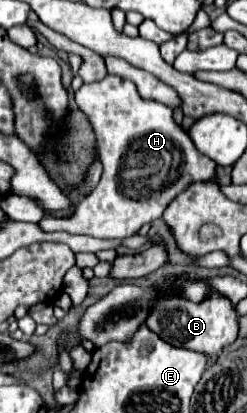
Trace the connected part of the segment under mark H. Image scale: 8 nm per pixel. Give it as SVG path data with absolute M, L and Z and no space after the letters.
M107 74L103 80L93 84L83 84L75 92L75 102L79 110L89 118L95 142L97 156L103 166L103 174L93 192L77 206L75 214L65 220L43 218L39 226L47 232L65 231L69 234L87 234L95 238L127 238L139 232L143 224L155 222L163 216L163 210L191 184L213 180L217 174L217 164L211 158L205 158L191 142L189 134L173 120L173 110L157 100L145 100L139 96L131 80L121 76Z

